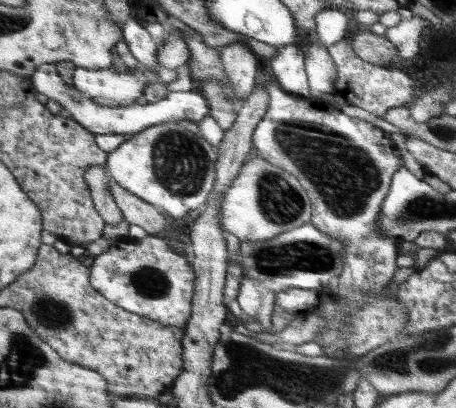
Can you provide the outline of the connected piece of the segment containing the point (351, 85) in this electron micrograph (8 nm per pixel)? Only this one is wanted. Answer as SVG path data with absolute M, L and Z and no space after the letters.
M350 31L334 45L328 46L327 52L336 68L333 81L334 94L342 94L348 104L363 108L375 116L382 117L390 108L405 107L415 100L415 80L398 66L379 66L365 62L359 58L355 50L351 50L349 40L353 38Z

